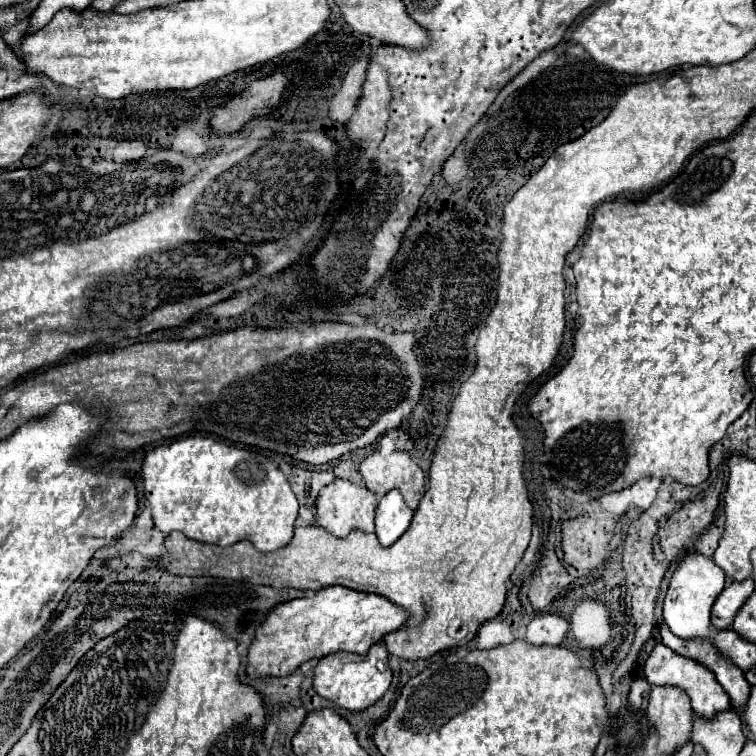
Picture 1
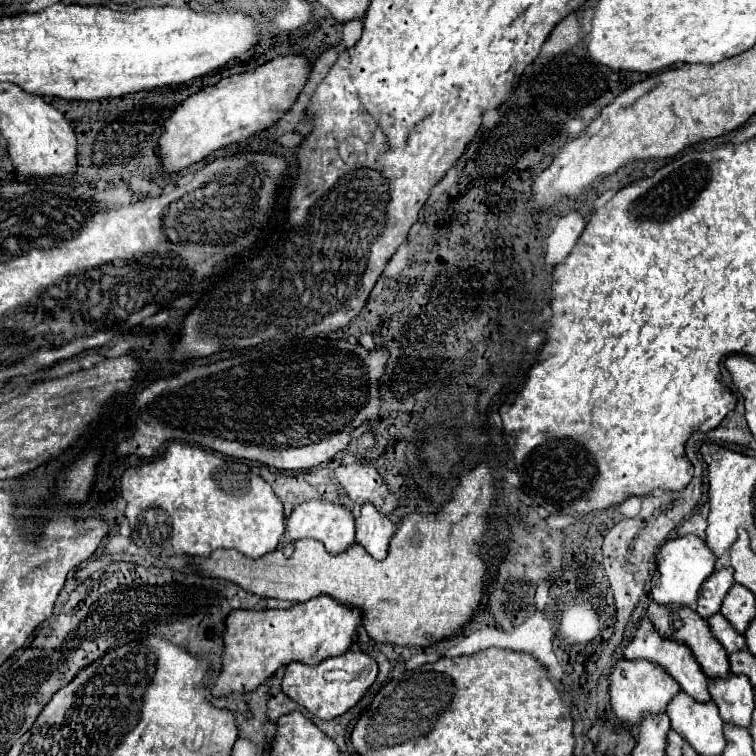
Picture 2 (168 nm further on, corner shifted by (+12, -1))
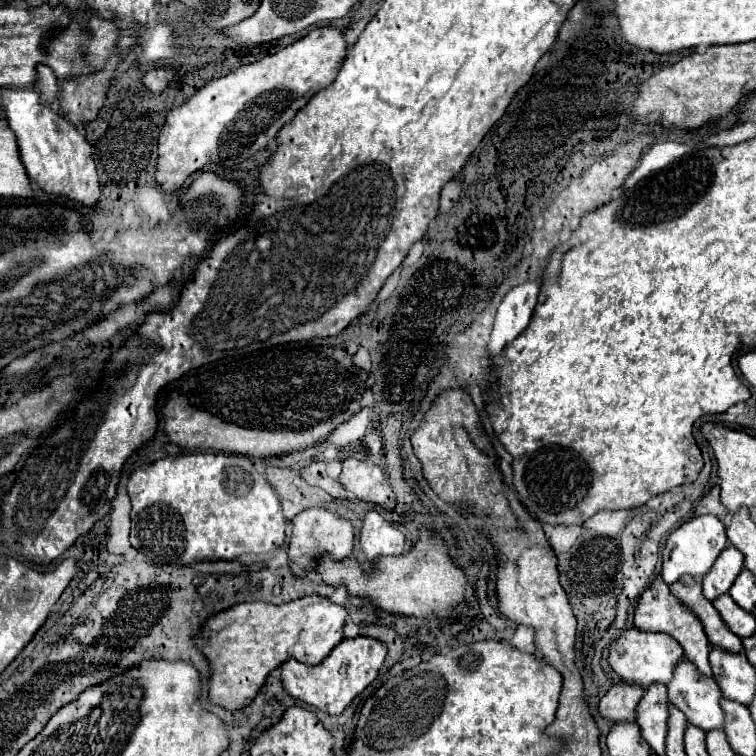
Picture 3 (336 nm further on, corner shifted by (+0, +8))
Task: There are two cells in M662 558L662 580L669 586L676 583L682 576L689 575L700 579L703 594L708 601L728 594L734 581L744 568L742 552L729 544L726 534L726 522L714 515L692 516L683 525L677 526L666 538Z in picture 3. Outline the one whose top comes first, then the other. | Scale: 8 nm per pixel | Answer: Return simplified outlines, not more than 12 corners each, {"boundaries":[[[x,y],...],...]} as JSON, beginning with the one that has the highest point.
{"boundaries":[[[692,516],[666,538],[662,580],[703,579],[729,546],[726,522]],[[731,545],[700,579],[708,601],[728,594],[744,568]]]}

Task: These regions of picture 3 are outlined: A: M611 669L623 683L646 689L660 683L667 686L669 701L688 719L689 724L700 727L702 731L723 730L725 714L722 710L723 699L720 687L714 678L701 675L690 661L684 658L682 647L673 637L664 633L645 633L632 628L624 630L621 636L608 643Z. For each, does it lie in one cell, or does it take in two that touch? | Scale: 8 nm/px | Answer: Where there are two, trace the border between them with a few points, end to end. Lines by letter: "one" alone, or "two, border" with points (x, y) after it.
A: two, border (684, 659), (673, 669), (673, 675), (667, 686)

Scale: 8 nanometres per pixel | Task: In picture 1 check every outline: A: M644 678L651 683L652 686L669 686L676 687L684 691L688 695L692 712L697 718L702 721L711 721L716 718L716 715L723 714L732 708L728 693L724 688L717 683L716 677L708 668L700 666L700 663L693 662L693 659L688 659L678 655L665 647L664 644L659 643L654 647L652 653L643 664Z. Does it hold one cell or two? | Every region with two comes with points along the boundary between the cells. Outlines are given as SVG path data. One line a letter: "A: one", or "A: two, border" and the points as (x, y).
A: one

